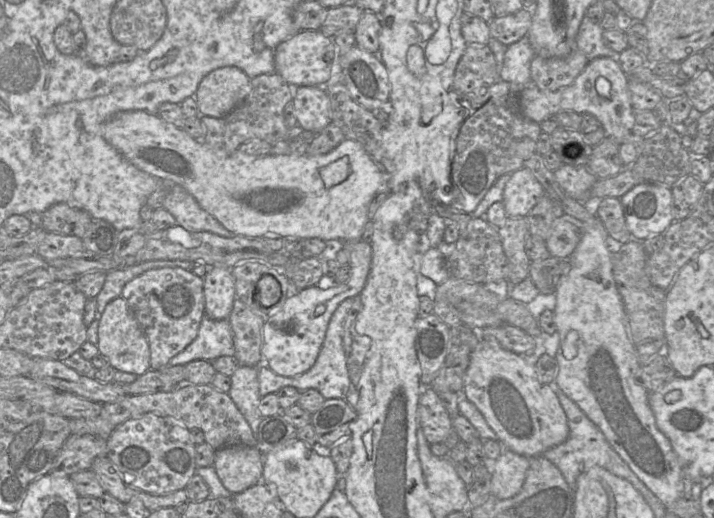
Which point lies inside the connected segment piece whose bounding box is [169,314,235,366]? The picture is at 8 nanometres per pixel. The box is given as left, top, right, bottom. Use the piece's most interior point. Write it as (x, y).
(214, 339)

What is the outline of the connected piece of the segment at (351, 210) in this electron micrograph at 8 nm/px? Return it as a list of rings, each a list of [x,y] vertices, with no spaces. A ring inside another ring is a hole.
[[[135,110],[120,112],[109,119],[107,119],[102,126],[102,135],[105,141],[118,151],[129,162],[134,164],[140,170],[148,173],[153,177],[162,179],[163,182],[169,184],[176,184],[182,187],[187,193],[189,193],[198,204],[210,215],[212,215],[218,222],[220,222],[228,231],[232,232],[234,236],[243,236],[248,238],[261,238],[268,234],[277,234],[282,238],[296,237],[299,239],[318,238],[323,241],[329,240],[341,240],[341,241],[362,241],[364,226],[368,222],[368,210],[369,206],[376,194],[389,194],[389,186],[386,183],[386,173],[382,171],[380,166],[373,160],[373,158],[366,152],[364,147],[357,141],[351,139],[344,139],[330,152],[322,155],[264,155],[264,156],[252,156],[235,152],[225,152],[218,148],[213,148],[204,142],[200,142],[192,138],[183,129],[175,127],[173,124],[166,123],[157,114],[148,113],[146,111]],[[347,157],[349,160],[350,174],[340,184],[327,188],[321,178],[320,172],[323,168],[333,163],[334,161]]]

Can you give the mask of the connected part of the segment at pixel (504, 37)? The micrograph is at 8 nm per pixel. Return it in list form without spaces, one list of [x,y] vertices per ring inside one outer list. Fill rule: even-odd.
[[[526,8],[506,16],[494,16],[488,22],[491,37],[497,39],[505,46],[527,37],[531,24],[532,10]]]

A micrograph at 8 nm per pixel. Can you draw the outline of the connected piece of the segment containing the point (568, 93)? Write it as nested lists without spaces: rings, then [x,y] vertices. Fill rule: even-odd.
[[[597,57],[589,61],[572,84],[556,91],[527,85],[520,92],[520,111],[536,123],[554,118],[557,113],[567,110],[579,114],[591,114],[602,123],[606,137],[621,145],[632,134],[635,121],[628,86],[629,76],[622,70],[617,58]]]

